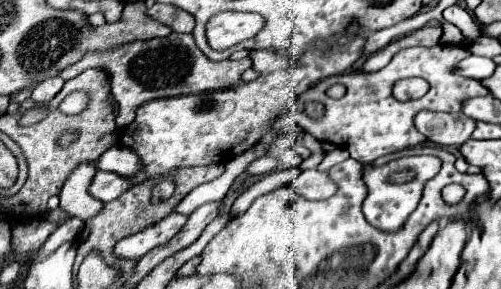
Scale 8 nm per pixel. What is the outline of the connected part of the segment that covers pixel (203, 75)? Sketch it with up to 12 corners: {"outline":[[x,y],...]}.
{"outline":[[193,34],[87,52],[59,76],[111,76],[115,122],[149,100],[235,86],[251,60],[213,62]]}

